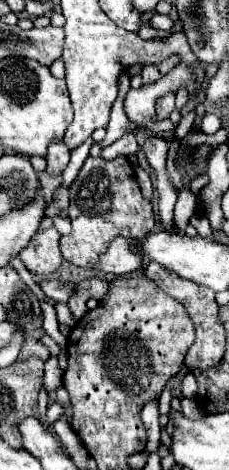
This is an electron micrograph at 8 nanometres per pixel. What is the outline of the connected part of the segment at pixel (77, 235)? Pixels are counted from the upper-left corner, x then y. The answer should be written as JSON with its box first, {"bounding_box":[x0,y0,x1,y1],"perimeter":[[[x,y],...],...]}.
{"bounding_box":[61,156,157,268],"perimeter":[[[125,156],[111,162],[103,158],[87,158],[69,192],[69,216],[73,232],[61,238],[61,252],[63,258],[75,266],[95,268],[99,264],[99,256],[107,252],[113,238],[125,236],[131,240],[141,240],[157,224],[153,206],[141,196],[137,178],[133,182],[133,168]]]}

